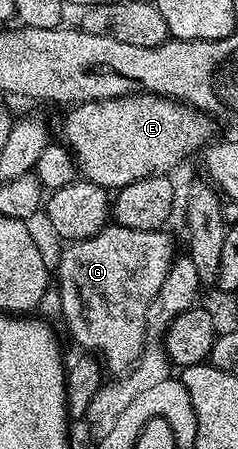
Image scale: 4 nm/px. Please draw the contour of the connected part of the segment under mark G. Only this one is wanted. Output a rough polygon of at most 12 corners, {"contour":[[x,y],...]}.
{"contour":[[108,224],[56,270],[73,345],[133,371],[176,257]]}

